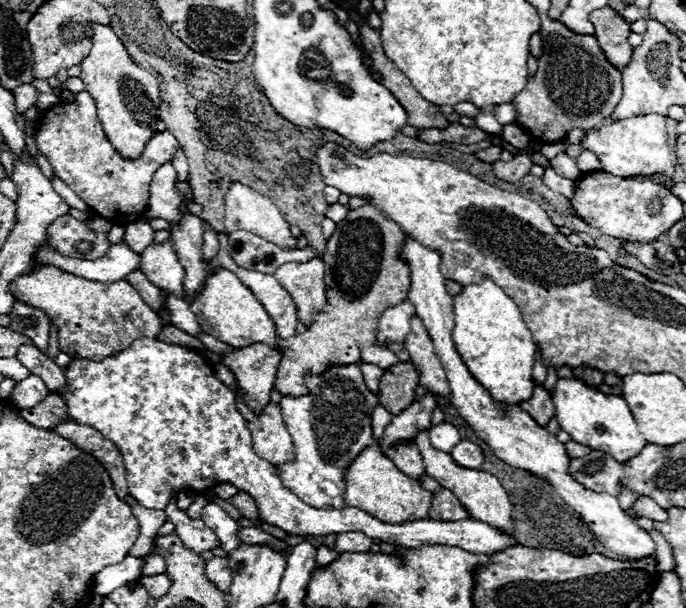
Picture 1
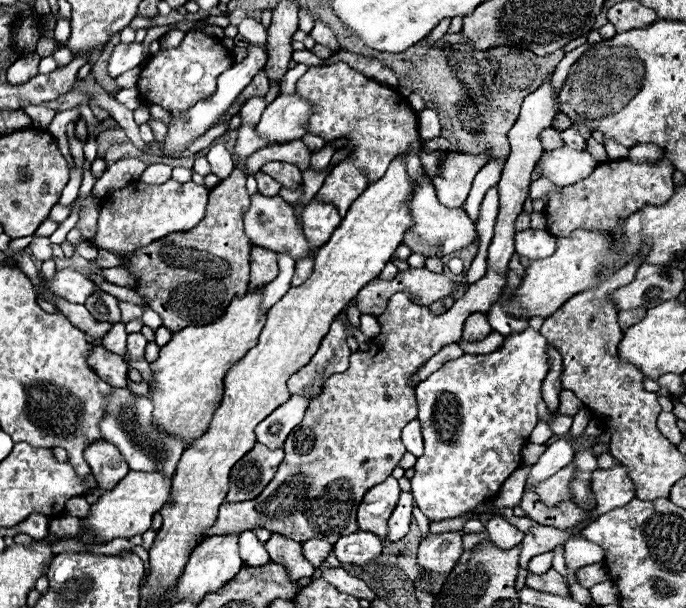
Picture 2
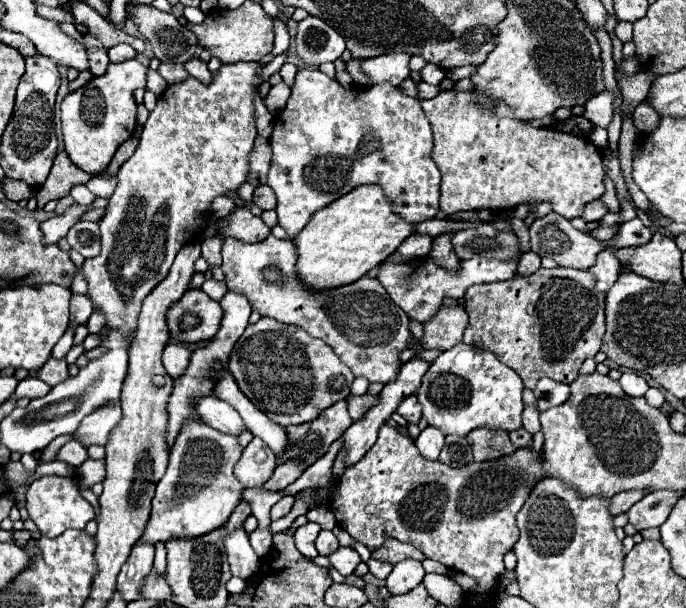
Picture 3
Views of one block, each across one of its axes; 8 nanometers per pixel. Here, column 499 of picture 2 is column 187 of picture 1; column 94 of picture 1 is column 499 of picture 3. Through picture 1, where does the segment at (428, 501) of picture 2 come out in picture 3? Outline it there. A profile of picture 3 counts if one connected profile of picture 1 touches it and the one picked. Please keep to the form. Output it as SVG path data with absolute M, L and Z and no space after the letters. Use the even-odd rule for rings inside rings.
M460 342L442 352L430 364L420 388L416 390L416 396L418 402L424 406L422 418L428 424L440 428L444 436L466 436L476 428L504 432L514 432L516 428L522 428L522 390L522 378L512 368L498 362L492 352Z

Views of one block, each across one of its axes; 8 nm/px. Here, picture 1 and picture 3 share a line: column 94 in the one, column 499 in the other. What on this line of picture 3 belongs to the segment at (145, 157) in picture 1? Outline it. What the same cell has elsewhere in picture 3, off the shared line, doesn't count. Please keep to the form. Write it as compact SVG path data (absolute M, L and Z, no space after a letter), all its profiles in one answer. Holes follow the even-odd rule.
M446 90L432 100L422 100L422 108L430 120L434 134L432 160L442 172L440 188L440 210L446 214L456 214L464 210L512 210L520 204L540 204L550 202L554 212L568 216L568 220L578 218L584 206L604 194L604 166L602 152L598 146L549 128L534 128L530 124L520 124L512 116L506 104L498 104L494 112L484 110L478 104L474 92L454 92Z

